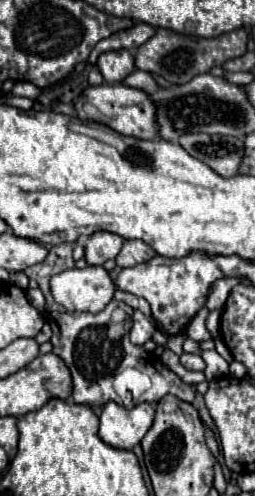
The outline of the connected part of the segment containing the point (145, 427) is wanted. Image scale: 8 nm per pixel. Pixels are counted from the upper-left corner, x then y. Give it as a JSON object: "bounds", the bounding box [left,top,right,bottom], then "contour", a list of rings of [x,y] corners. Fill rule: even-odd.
{"bounds":[99,401,155,449],"contour":[[[107,401],[101,413],[99,437],[117,449],[133,449],[149,431],[155,417],[151,403],[139,403],[133,409],[125,409],[115,401]]]}

